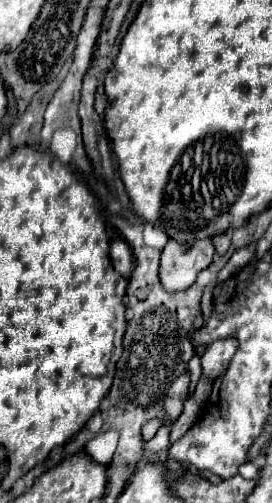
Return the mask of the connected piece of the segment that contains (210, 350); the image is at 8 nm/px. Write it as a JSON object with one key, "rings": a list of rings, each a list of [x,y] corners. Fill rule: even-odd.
{"rings":[[[223,338],[217,340],[213,344],[207,346],[207,350],[201,356],[201,366],[203,366],[203,374],[211,380],[219,378],[225,368],[229,366],[229,360],[235,356],[237,350],[237,340],[235,338]]]}

